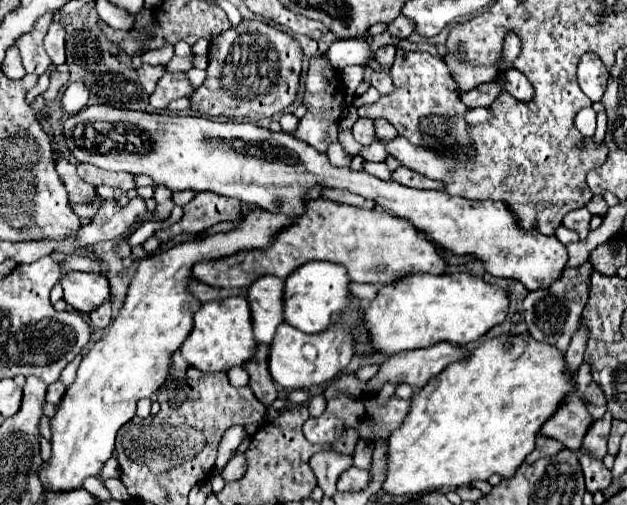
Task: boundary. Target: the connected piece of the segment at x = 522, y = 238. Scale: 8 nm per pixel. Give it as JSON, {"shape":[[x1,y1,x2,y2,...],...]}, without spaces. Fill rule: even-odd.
{"shape":[[91,105,69,117,63,133,69,139,69,149,83,163,91,163,107,171,127,171,133,175,143,173,149,175,155,185,163,185,171,191,213,191,249,205,259,205,273,213,283,213,289,219,303,213,307,191,315,183,349,189,351,193,377,201,387,213,411,221,443,249,449,249,455,255,475,255,485,263,485,269,491,275,517,279,527,289,547,289,555,279,559,279,567,263,565,245,561,245,557,237,545,237,537,231,521,231,503,201,469,201,463,197,451,197,445,191,409,189,395,181,381,181,365,171,357,173,347,167,333,167,325,153,317,153,293,135,275,133,251,123,219,123,205,119,203,115,151,115,143,111,121,111,107,105],[95,121,121,121,127,127,147,133,155,147,149,153,97,153,93,147,87,149,83,141,75,137,75,129],[233,139,241,139,247,145,257,147,261,155,251,157,245,149,235,151,231,147]]}

